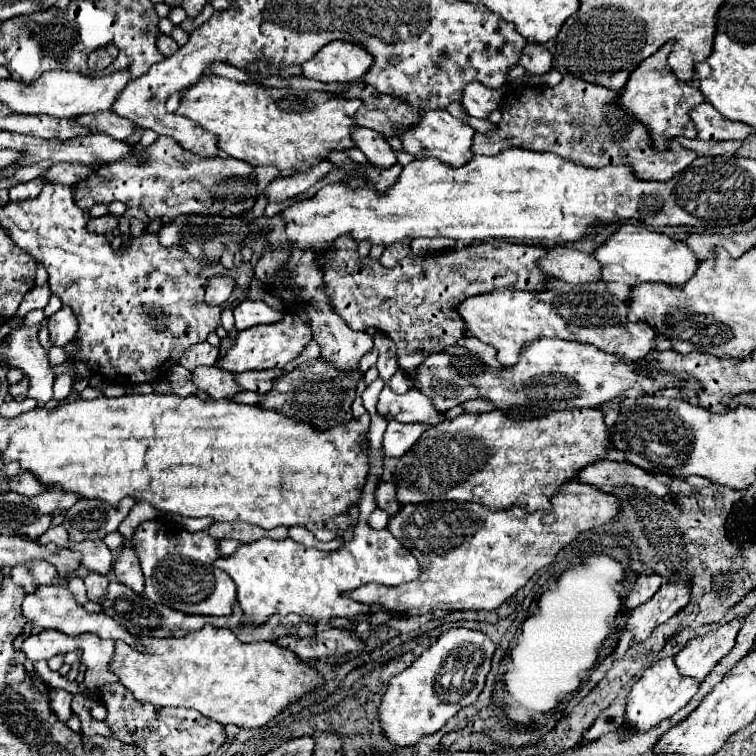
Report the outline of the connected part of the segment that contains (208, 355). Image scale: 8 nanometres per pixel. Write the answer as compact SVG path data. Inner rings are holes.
M201 342L183 354L179 364L185 366L189 372L193 372L197 366L215 366L217 358L219 358L219 350L213 348L209 342Z

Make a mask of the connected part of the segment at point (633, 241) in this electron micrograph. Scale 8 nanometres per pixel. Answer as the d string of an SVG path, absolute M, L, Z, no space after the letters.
M623 224L603 246L593 254L603 266L605 282L623 282L627 286L637 286L643 282L659 282L667 286L683 286L697 272L699 260L685 242L673 240L665 234L651 232L645 226Z

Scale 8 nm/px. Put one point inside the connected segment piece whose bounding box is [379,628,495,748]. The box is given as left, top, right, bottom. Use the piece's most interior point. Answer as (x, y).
(450, 675)

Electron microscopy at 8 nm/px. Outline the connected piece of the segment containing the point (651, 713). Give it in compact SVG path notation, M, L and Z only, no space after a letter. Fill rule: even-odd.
M661 658L655 666L647 668L639 682L633 684L631 692L627 694L627 708L625 708L625 728L635 732L647 732L649 728L657 726L661 720L673 716L681 710L697 692L697 682L689 682L689 678L677 678L677 668L673 666L673 658Z

